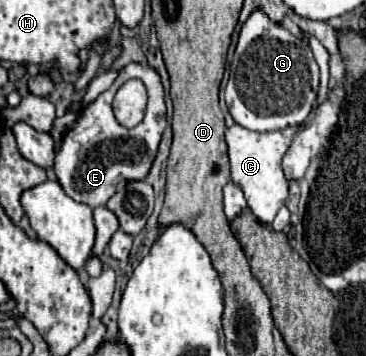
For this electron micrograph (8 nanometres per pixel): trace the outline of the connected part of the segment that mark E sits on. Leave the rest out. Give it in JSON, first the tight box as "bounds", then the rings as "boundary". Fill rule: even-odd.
{"bounds":[54,63,166,209],"boundary":[[[140,63],[126,65],[118,73],[114,85],[108,91],[104,91],[90,107],[86,107],[80,113],[76,127],[66,133],[62,149],[56,153],[54,159],[58,183],[74,201],[86,203],[92,209],[106,205],[106,201],[128,181],[144,179],[148,175],[164,127],[166,127],[166,105],[164,105],[164,89],[158,73],[152,67],[142,67]],[[132,77],[140,79],[148,89],[148,111],[140,125],[126,129],[116,121],[112,113],[112,99],[116,91]]]}

